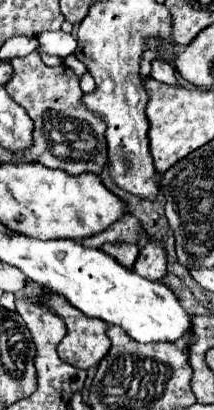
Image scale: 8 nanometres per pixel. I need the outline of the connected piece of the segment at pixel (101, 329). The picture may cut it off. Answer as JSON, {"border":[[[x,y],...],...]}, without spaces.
{"border":[[[59,294],[47,298],[45,302],[67,324],[67,336],[57,346],[59,358],[81,370],[97,366],[109,352],[107,324],[103,324],[103,320],[83,316],[83,312],[71,308],[71,304],[67,304],[67,300],[63,300]]]}

